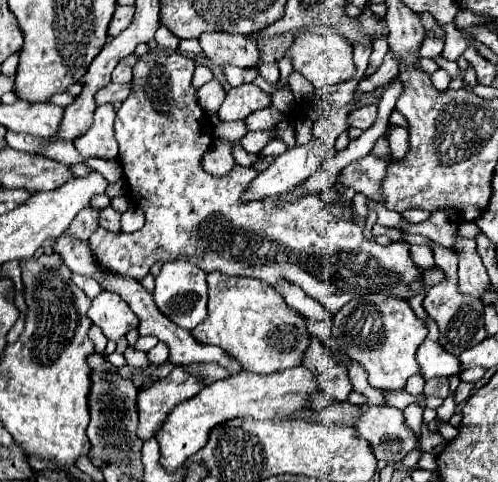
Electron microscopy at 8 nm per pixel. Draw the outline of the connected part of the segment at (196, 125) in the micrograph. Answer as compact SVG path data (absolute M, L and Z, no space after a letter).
M149 51L133 67L133 89L116 112L115 137L119 146L119 163L123 167L125 181L131 185L131 197L147 213L147 221L131 235L99 227L89 237L89 243L93 241L91 249L103 267L141 281L155 261L165 263L173 259L187 259L205 273L221 271L225 275L255 277L267 281L269 285L277 285L279 279L289 279L309 297L317 299L329 313L337 313L345 303L365 293L389 293L391 297L409 299L409 293L417 293L425 287L421 285L421 273L411 259L407 243L393 241L387 247L375 249L375 245L363 237L363 231L355 223L333 217L325 209L321 195L301 197L281 209L273 205L277 197L243 203L241 197L245 189L257 177L255 169L239 165L225 177L205 173L201 169L201 157L213 141L213 129L207 115L197 105L197 89L191 85L193 71L193 59L177 51Z

